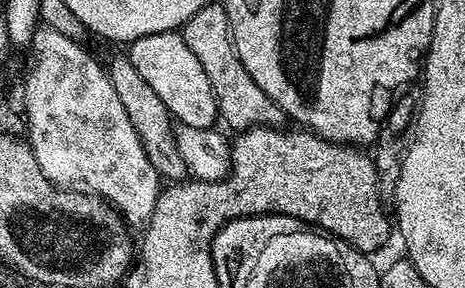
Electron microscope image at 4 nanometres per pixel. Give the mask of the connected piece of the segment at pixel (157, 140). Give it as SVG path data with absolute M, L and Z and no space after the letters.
M130 56L115 57L111 62L106 62L105 68L109 83L113 83L113 91L117 91L117 99L121 99L121 107L125 107L129 115L129 123L133 123L149 155L149 161L153 163L160 178L171 183L184 180L188 176L188 171L185 159L181 159L181 151L177 151L176 126L173 124L172 115L165 107L165 103L161 103L161 99L157 99L156 93L153 92L153 87L149 87L149 83L145 83L145 79L137 75L137 67L133 67Z

